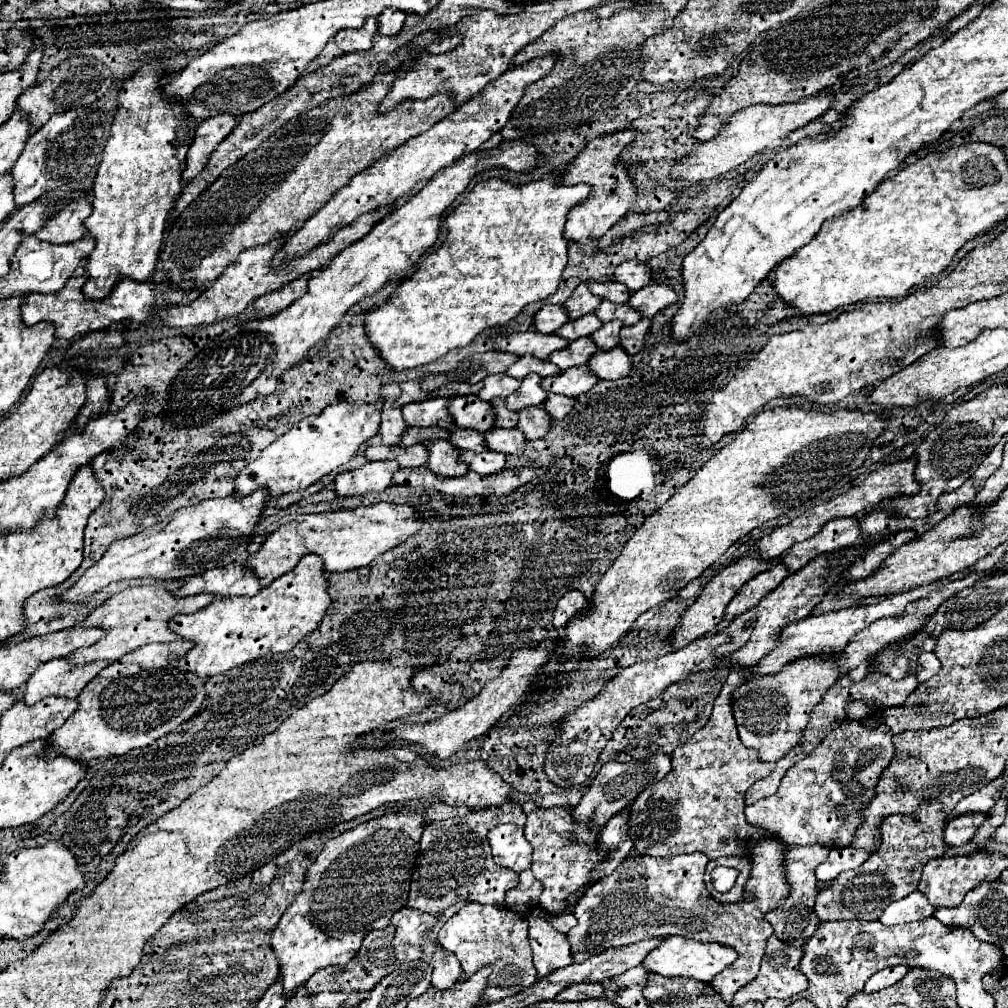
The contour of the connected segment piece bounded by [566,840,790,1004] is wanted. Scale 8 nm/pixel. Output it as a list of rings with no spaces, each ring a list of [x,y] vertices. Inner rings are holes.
[[[762,840],[758,848],[754,848],[752,870],[744,896],[734,904],[720,904],[710,896],[704,884],[706,864],[708,858],[704,858],[704,854],[682,854],[674,858],[632,854],[624,858],[610,876],[594,882],[574,908],[578,926],[566,934],[574,962],[584,962],[614,946],[628,946],[632,942],[672,934],[696,942],[732,946],[738,952],[738,958],[724,970],[724,976],[716,976],[710,982],[722,1000],[730,1004],[732,996],[756,978],[766,950],[766,940],[774,934],[764,916],[782,906],[790,896],[784,872],[784,846],[776,840]]]

